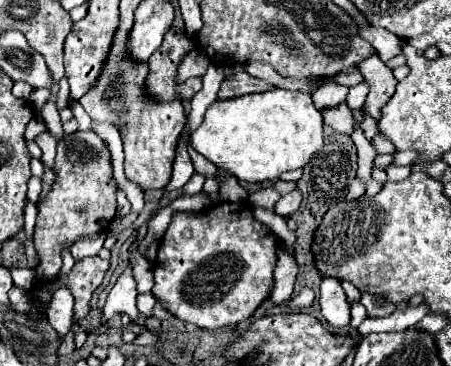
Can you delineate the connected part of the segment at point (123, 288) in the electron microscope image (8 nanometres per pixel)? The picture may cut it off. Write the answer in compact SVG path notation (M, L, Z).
M129 265L123 271L123 275L117 279L113 289L109 291L107 303L103 307L103 321L109 321L115 313L127 313L131 317L131 321L135 321L139 317L135 297L137 297L137 289L135 289L135 279L133 279L133 273L131 273L131 265Z

